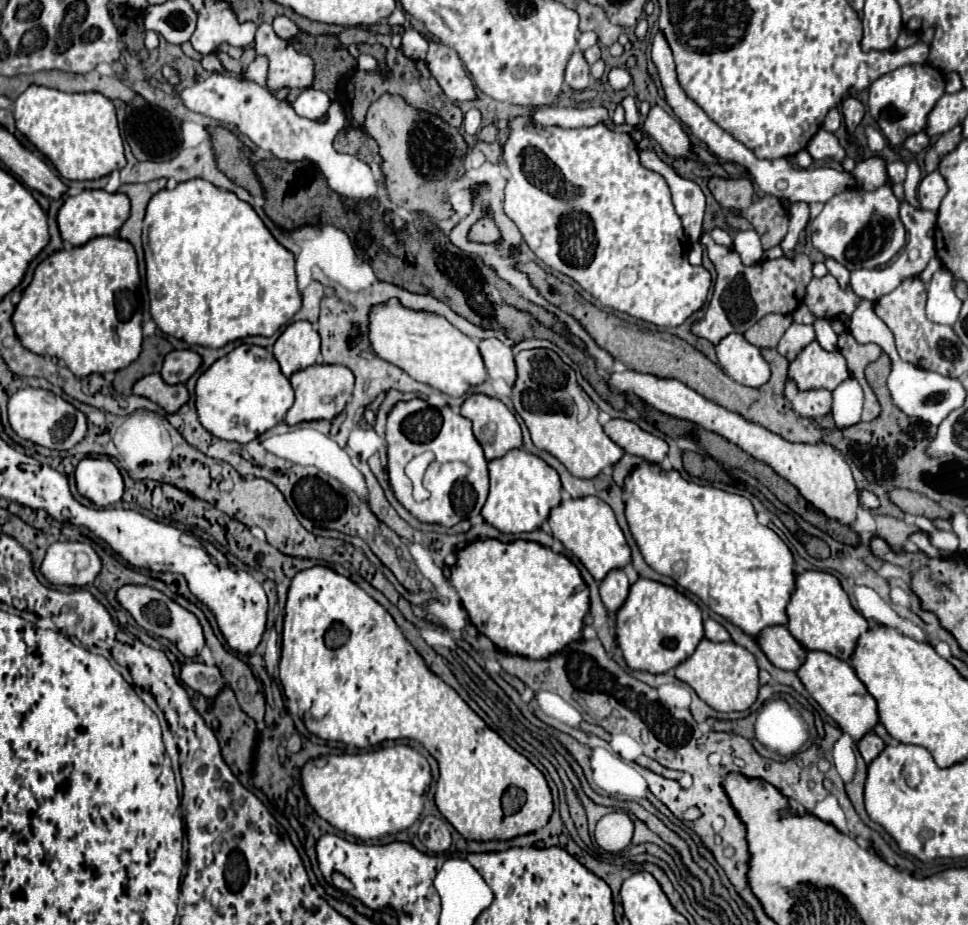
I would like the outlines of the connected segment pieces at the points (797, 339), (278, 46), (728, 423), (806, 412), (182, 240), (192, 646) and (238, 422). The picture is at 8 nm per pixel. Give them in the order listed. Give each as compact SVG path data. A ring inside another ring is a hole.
M792 324L786 334L782 336L780 344L778 344L778 352L782 356L786 356L788 360L792 360L804 346L808 346L812 340L816 338L814 334L814 328L812 326L806 326L806 324Z
M272 24L258 26L254 39L257 55L268 58L266 90L276 96L280 88L310 88L312 86L312 58L300 54L290 42L276 36Z
M628 370L622 374L612 374L610 384L618 392L634 392L636 396L640 396L644 402L648 402L650 406L654 406L660 412L688 420L692 424L698 424L706 430L712 430L712 432L724 436L726 440L740 446L744 452L748 452L756 460L768 464L776 474L786 478L792 486L798 488L798 492L814 508L824 512L828 518L834 518L846 526L852 526L852 522L856 522L856 512L860 506L858 486L852 478L852 470L850 470L848 462L832 446L822 444L822 442L818 442L818 444L788 442L788 440L780 438L778 434L766 430L754 422L744 420L740 414L734 414L734 412L714 404L712 400L700 396L698 392L694 392L692 388L688 388L686 384L682 384L680 380L674 380L674 378L668 380L668 378L658 378L652 374Z
M786 380L784 388L786 400L790 400L794 412L806 418L816 418L824 416L832 408L832 394L828 390L810 390L810 392L800 392L792 380Z
M202 178L180 182L174 190L160 190L150 198L142 242L150 314L156 326L168 336L188 344L222 348L226 342L254 334L272 336L288 324L302 306L302 296L296 288L294 254L270 234L248 202Z
M130 584L130 586L122 586L116 596L118 596L118 602L134 616L134 620L146 632L170 640L172 644L176 644L176 648L186 658L196 658L202 652L202 648L206 646L204 632L202 632L202 626L200 626L198 618L192 612L188 612L186 608L182 608L180 604L176 604L174 600L170 600L160 590L154 590L154 588L148 588L148 586L134 586L134 584Z
M240 344L236 346L230 354L218 358L196 382L196 412L200 418L200 424L214 434L216 438L222 440L232 440L232 442L250 442L264 434L268 428L276 426L278 422L284 420L284 414L294 402L294 390L290 380L282 374L276 358L262 346L254 344Z

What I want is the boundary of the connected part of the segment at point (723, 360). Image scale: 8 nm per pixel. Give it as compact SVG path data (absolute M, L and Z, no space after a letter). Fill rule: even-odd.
M728 334L716 344L716 356L724 372L744 386L758 388L770 378L760 350L752 346L742 334Z

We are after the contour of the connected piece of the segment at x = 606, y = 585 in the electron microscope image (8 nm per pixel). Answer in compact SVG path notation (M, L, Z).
M622 568L610 570L606 574L606 578L600 582L600 596L602 596L602 602L608 608L608 612L614 614L624 604L624 600L628 596L628 586L630 586L630 582Z

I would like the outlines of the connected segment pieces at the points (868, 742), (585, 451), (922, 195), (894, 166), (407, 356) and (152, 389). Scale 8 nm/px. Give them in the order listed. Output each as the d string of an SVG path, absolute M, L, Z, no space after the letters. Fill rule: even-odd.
M874 732L864 734L864 738L860 738L856 744L858 744L858 750L860 750L862 758L866 760L866 764L870 764L882 752L882 748L884 748L884 742Z
M522 350L516 354L514 362L516 382L512 384L512 404L526 422L536 448L556 456L578 478L594 478L606 466L614 466L622 458L624 450L606 436L600 422L578 420L576 402L570 392L582 392L582 388L576 382L574 370L560 360L554 350Z
M936 170L932 174L926 174L918 186L918 202L924 210L938 210L944 194L948 192L946 182L942 178L942 174Z
M904 162L888 164L888 174L890 174L890 182L904 182L904 178L906 178L906 164Z
M390 298L388 302L376 304L368 312L368 340L372 350L386 362L402 368L408 376L418 382L424 382L432 388L438 388L450 396L464 396L472 384L480 384L486 380L486 370L482 356L478 352L478 342L456 330L446 318L432 314L428 310L412 310L400 304L398 298Z
M148 374L144 378L140 378L134 384L134 394L150 398L152 402L160 404L166 412L176 412L182 404L188 402L188 390L184 384L176 384L170 386L166 384L160 374Z

